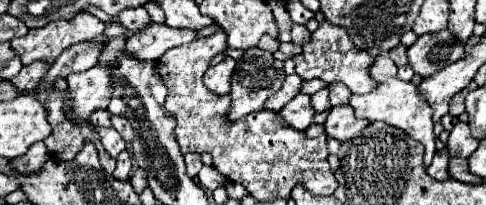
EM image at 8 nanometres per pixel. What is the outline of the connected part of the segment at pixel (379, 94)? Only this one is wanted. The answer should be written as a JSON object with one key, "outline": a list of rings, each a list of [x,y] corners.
{"outline":[[[377,56],[375,62],[369,68],[371,78],[375,78],[377,88],[371,94],[363,94],[363,96],[351,96],[351,108],[355,110],[355,114],[359,118],[365,118],[369,122],[385,122],[391,126],[397,126],[399,130],[407,132],[413,140],[419,140],[425,146],[425,166],[431,164],[431,158],[435,154],[435,136],[433,136],[433,122],[431,122],[431,108],[427,106],[427,102],[423,102],[417,94],[417,86],[413,86],[411,82],[403,82],[397,78],[397,66],[389,56]]]}

